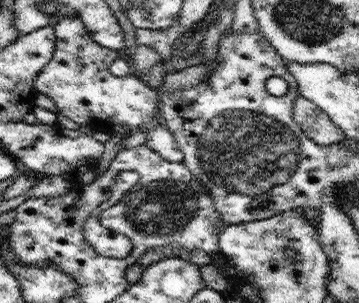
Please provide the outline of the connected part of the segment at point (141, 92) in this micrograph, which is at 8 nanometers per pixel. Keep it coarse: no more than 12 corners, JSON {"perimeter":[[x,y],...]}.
{"perimeter":[[80,17],[56,25],[53,58],[33,80],[57,111],[107,133],[144,131],[181,163],[157,121],[157,89],[114,76],[122,57]]}

